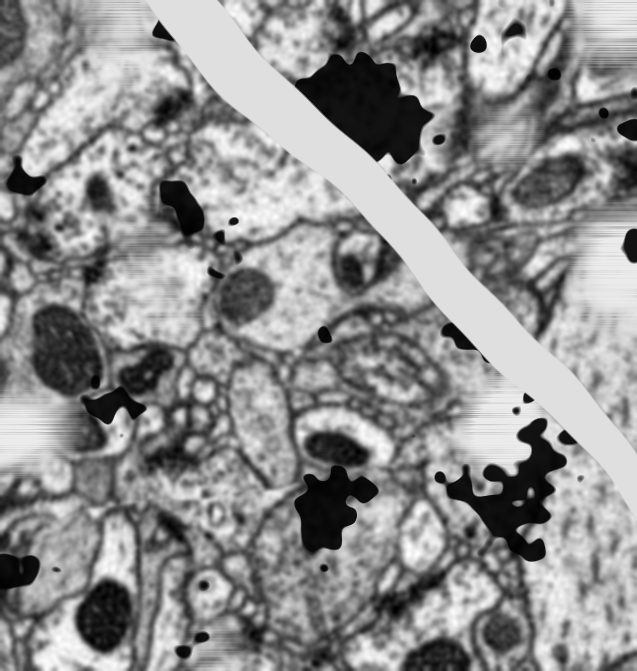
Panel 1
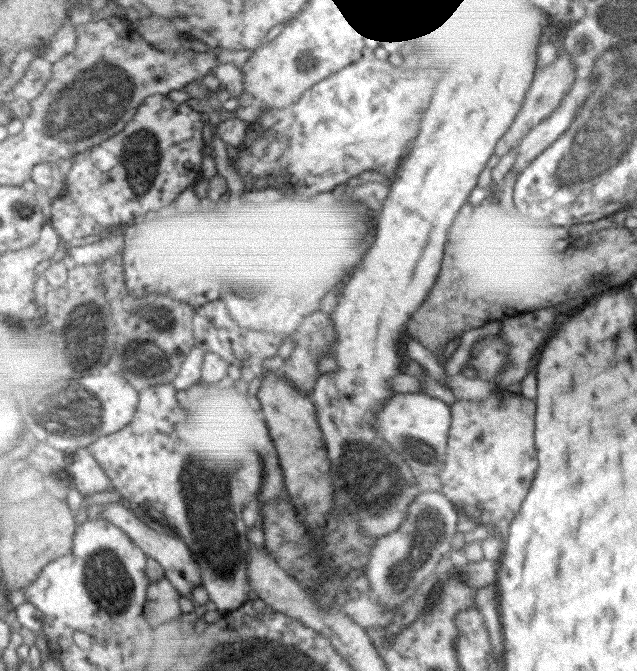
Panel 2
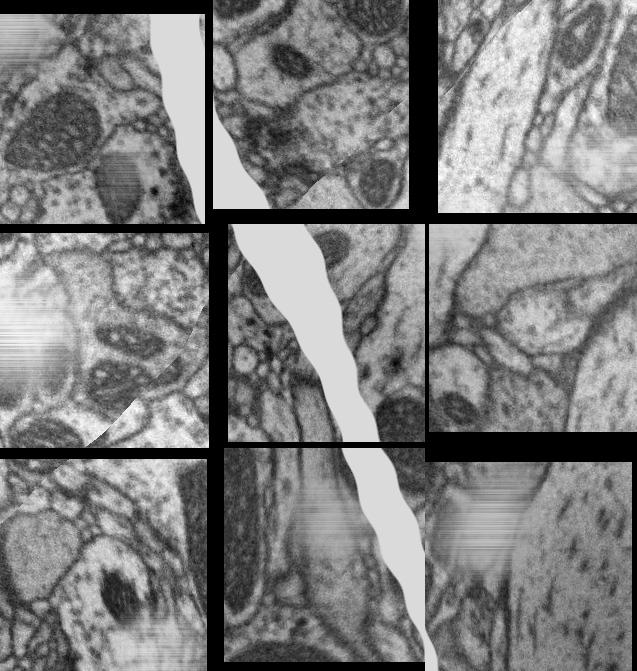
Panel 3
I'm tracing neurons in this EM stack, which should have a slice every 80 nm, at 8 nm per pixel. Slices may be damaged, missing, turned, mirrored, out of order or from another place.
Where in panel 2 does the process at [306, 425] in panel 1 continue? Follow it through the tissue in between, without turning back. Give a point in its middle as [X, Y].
[417, 425]

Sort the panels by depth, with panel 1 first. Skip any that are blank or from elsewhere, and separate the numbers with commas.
1, 2, 3

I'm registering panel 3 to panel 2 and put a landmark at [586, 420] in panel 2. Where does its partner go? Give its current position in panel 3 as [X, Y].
[620, 400]

